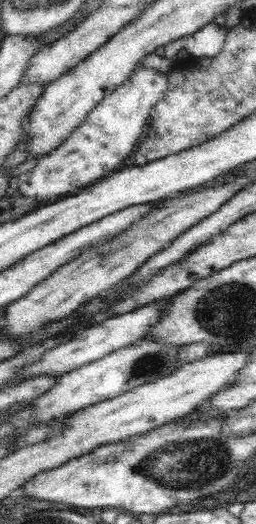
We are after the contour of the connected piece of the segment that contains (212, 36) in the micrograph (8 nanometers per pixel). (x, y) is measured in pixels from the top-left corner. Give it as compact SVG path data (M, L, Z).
M207 23L206 26L197 29L191 35L185 35L181 39L175 39L164 45L163 58L175 60L177 52L181 48L186 48L195 58L213 57L221 51L227 35L227 26L220 26L216 23Z

